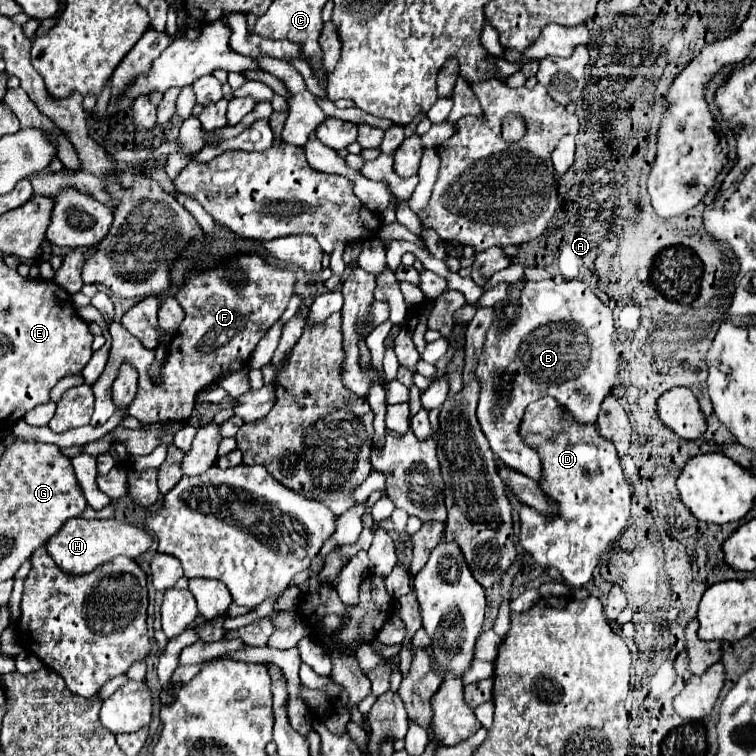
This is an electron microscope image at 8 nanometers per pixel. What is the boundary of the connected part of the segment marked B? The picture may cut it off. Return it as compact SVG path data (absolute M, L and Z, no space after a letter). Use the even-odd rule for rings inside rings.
M527 281L527 287L523 289L523 295L519 299L519 305L523 307L519 323L507 331L507 335L495 335L495 323L499 323L499 311L497 317L487 331L487 341L479 359L477 377L481 381L481 399L477 407L477 417L481 423L483 433L487 435L493 453L507 463L507 467L515 467L515 471L523 471L527 477L537 479L539 477L539 455L531 451L517 435L519 419L525 411L525 407L541 399L545 395L553 395L555 399L563 401L563 407L575 415L579 421L597 421L599 407L603 399L609 395L609 391L615 385L615 361L617 353L613 347L613 311L587 287L583 281Z

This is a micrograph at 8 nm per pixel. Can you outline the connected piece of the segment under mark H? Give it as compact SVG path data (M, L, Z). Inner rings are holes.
M75 517L63 523L63 527L47 539L45 549L59 565L61 571L69 575L85 575L91 573L95 567L111 561L117 555L125 555L129 559L137 559L151 547L153 539L147 535L145 529L135 527L131 523L123 523L119 519L83 519Z

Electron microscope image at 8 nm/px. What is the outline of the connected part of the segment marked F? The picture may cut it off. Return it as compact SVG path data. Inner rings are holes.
M255 253L231 257L227 265L219 265L213 271L189 277L183 291L175 295L183 307L185 319L179 327L179 333L169 343L167 357L159 363L159 383L153 383L149 375L149 369L155 363L155 351L145 349L121 323L113 321L109 325L109 333L113 337L109 361L92 386L95 402L91 425L103 425L113 415L111 383L115 381L115 375L123 363L131 363L139 373L139 391L129 405L129 413L133 417L137 417L141 423L189 419L195 397L205 387L219 381L227 371L239 371L249 363L255 345L287 309L295 281L297 277L293 271L275 269Z

